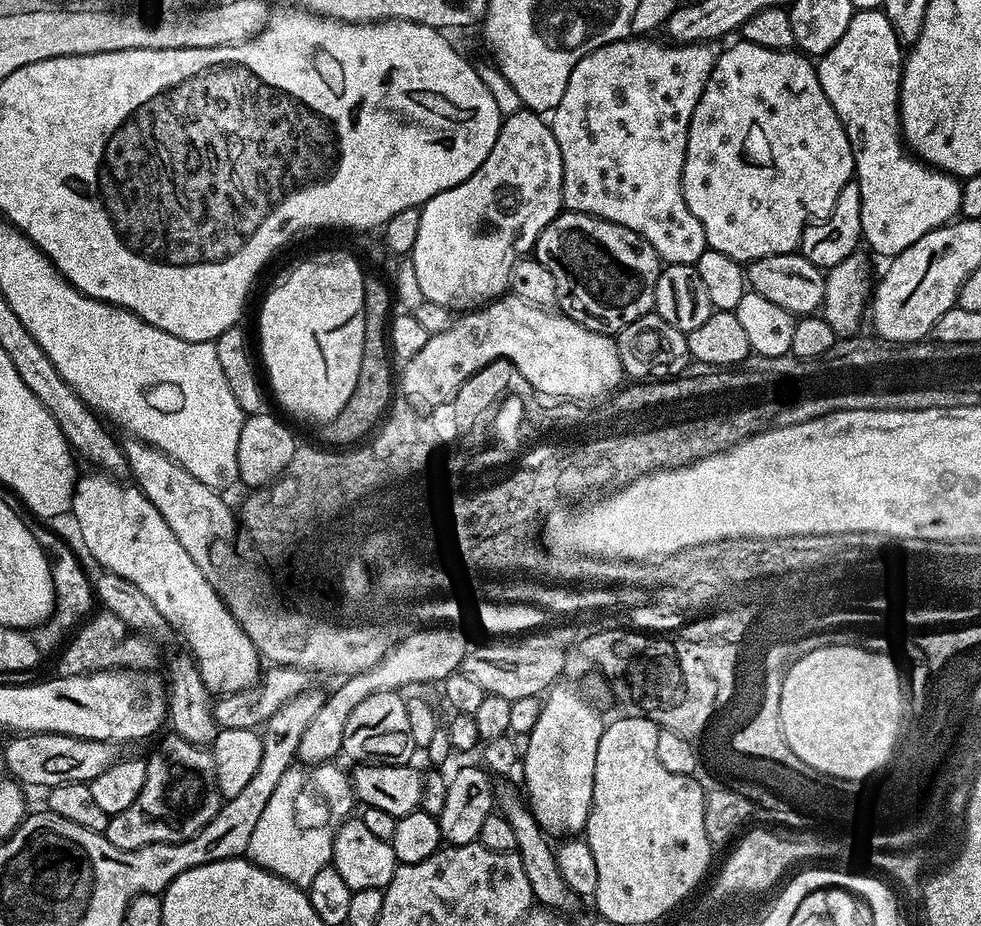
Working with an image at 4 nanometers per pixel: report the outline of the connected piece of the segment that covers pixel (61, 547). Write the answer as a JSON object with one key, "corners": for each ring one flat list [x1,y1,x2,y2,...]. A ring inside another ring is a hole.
{"corners":[[36,518,27,521,30,534,34,534,34,538,38,538,38,546,42,546,42,550,48,556,48,565,52,568,54,594,56,595,56,605,52,611,52,617,44,621,38,629,38,635,40,635,38,644,41,649,47,650,48,647,52,647,56,650,69,639,70,634,76,632,93,615,94,584,90,576,88,580,79,558,68,549,67,542,59,540,44,524,47,523]]}

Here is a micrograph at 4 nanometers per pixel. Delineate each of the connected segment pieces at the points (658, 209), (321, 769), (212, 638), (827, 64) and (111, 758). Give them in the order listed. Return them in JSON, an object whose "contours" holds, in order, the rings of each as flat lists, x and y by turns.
{"contours":[[[652,38,616,40,586,54,574,66,570,82,566,82,566,94,562,94,562,102,550,116,552,133,562,154,564,208,634,230,654,246,664,264,696,265,708,243,702,222,690,214,690,206,684,201,682,170,690,118,714,70,718,52,708,42,658,44,648,39]],[[329,762,293,766,286,774,282,774,282,782,278,782,270,802,266,802,266,810,262,810,262,815,258,817,258,823,254,826,254,834,250,837,250,846,246,853,247,859,257,864,259,868,265,868,275,876,281,876,286,882,307,890,310,882,314,882,318,870,331,865,336,832,344,825,344,821,353,815,352,782,349,773,343,772,338,765,339,763]],[[92,470,89,476,81,475,76,482,76,489,72,492,72,506,70,516,76,519,80,527,80,540,84,548,97,560,103,571,113,572,126,582,134,582,154,607,158,614,166,618,166,622,177,633,184,635,187,651,191,652,200,671,200,677,209,693,227,694,252,688,261,679,262,657,260,651,250,642,246,630,234,618,229,608,224,607,224,599,216,592,216,587,198,570,194,558,186,554,182,542,174,538,174,530,166,526,166,518,154,510,154,506,136,487,135,483,123,484,123,479,110,476,107,472]],[[856,10,849,28,837,44,819,57,816,73,830,98,830,106,838,114,854,154,854,182,862,194,862,240,883,258,897,256,906,246,914,246,922,234,949,223,960,211,961,181,947,172,931,167,915,155,906,153,900,130,900,78,904,74,905,53,894,34,890,18,883,10]],[[34,732,16,734,4,748,4,764,7,775,15,778,21,785,37,784,41,790,62,786,70,782,91,784,98,774,110,770,122,759,121,745,114,740,91,740,74,738,53,732]]]}

